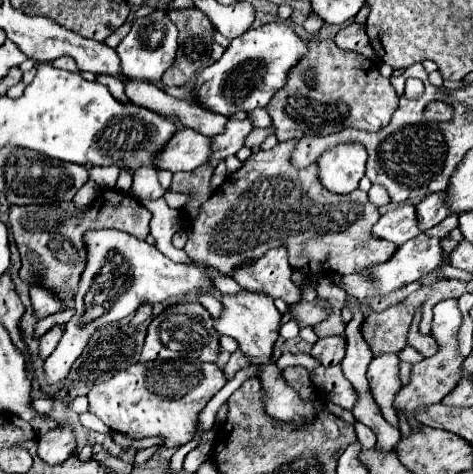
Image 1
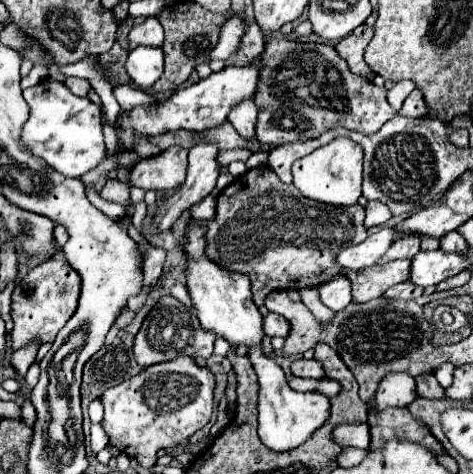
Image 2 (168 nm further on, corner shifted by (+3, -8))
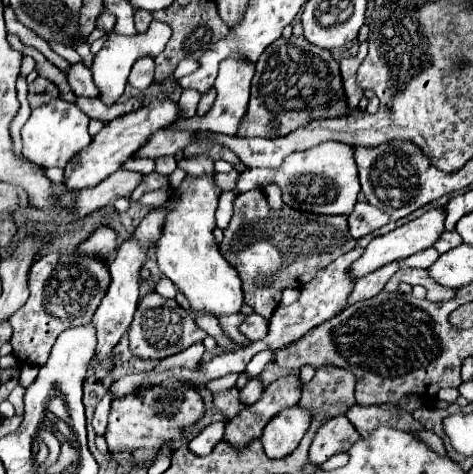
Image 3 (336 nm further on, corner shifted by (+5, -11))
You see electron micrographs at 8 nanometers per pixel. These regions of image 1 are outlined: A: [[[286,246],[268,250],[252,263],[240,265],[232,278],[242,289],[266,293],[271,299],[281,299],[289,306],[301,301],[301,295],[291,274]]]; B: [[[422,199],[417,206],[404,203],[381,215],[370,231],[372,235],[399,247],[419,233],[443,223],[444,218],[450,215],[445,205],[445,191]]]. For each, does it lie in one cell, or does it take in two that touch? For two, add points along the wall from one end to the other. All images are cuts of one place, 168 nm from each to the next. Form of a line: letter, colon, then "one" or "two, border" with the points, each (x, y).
A: one
B: two, border (415, 205), (415, 215), (420, 232)

